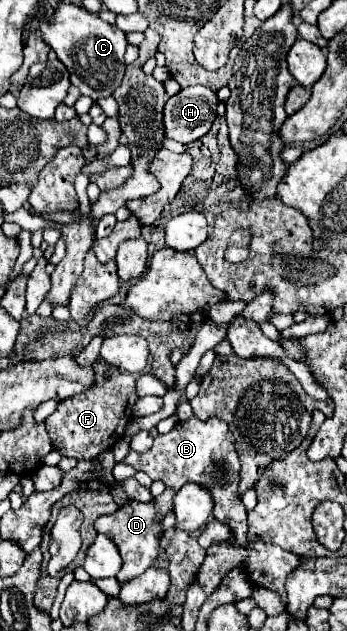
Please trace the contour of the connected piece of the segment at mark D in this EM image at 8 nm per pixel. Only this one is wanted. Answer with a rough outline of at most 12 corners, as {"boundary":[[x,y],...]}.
{"boundary":[[174,491],[100,515],[122,555],[120,583],[154,565]]}

